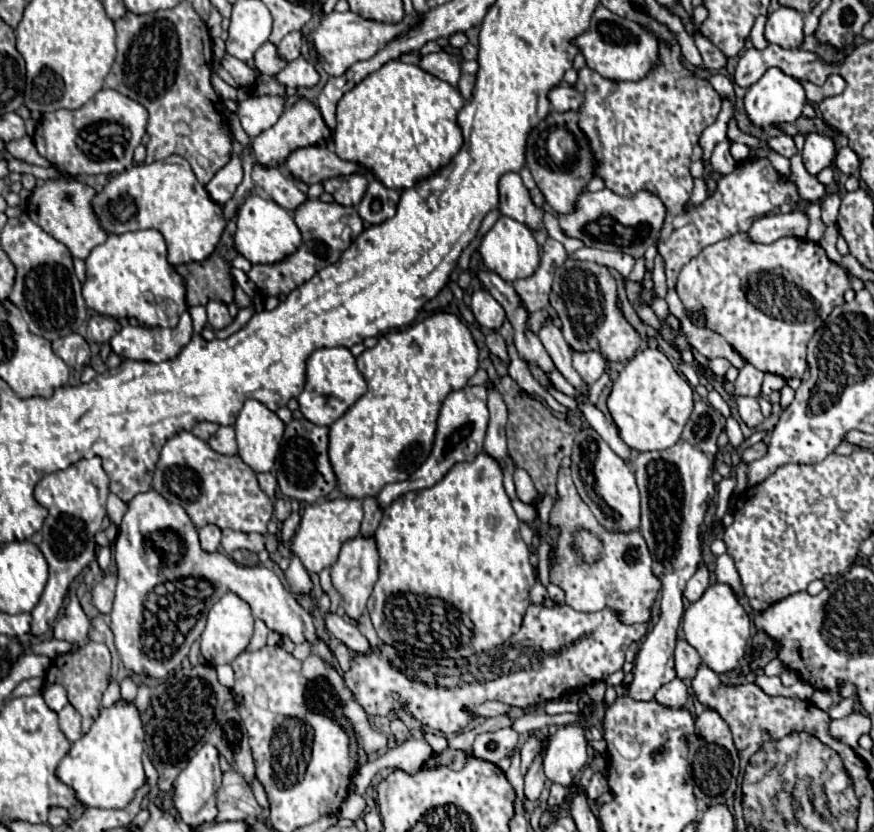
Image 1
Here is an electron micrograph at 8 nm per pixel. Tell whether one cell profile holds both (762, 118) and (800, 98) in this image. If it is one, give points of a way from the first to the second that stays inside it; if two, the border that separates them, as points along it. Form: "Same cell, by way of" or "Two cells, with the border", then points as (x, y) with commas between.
Same cell, by way of (781, 103)

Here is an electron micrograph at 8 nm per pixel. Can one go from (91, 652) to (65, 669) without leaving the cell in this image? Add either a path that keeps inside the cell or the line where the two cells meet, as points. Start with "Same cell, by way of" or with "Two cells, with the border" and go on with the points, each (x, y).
Same cell, by way of (77, 658)

